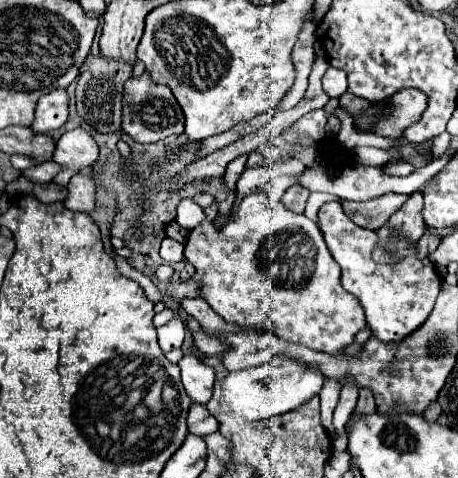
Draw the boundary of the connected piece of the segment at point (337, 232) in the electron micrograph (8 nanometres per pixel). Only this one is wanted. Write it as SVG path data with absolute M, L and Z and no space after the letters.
M339 201L325 203L319 209L317 225L323 231L333 259L341 265L343 289L359 299L367 317L367 325L377 339L385 343L401 341L427 319L427 313L431 313L441 289L441 275L431 261L421 261L417 257L417 243L411 243L411 239L403 231L391 231L385 243L385 251L397 257L397 261L375 263L373 249L379 241L377 233L365 231L363 227L349 221Z

